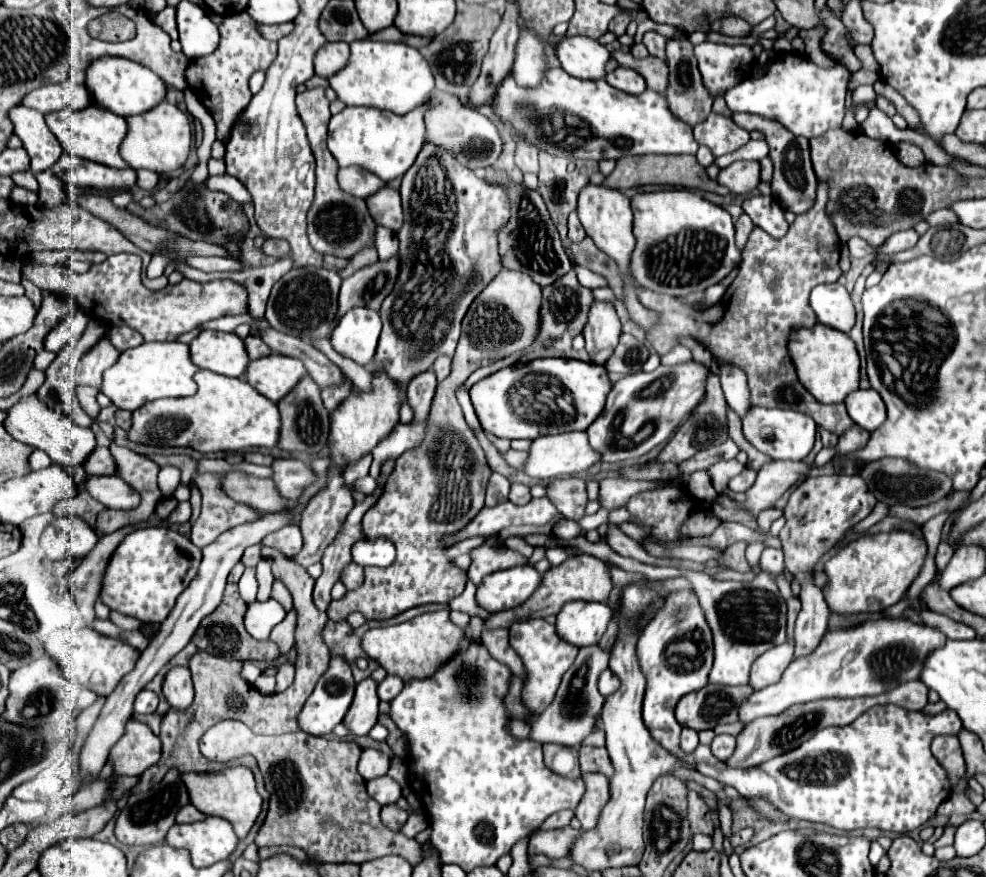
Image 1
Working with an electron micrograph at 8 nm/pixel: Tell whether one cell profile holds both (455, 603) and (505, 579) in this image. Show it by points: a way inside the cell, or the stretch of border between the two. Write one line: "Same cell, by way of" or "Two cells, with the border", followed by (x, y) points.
Two cells, with the border (477, 587), (476, 600), (478, 601), (478, 604), (484, 610), (486, 610), (486, 612), (489, 613)

